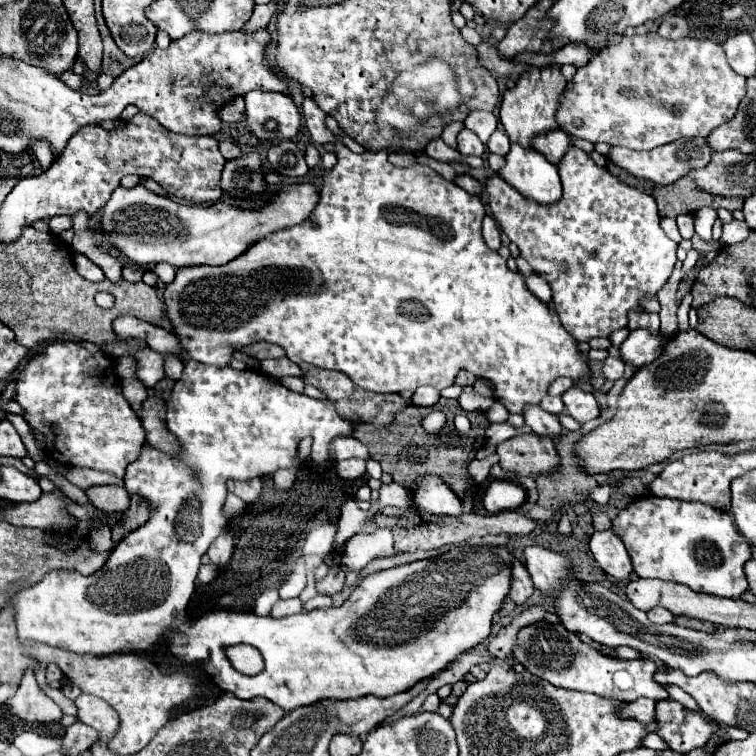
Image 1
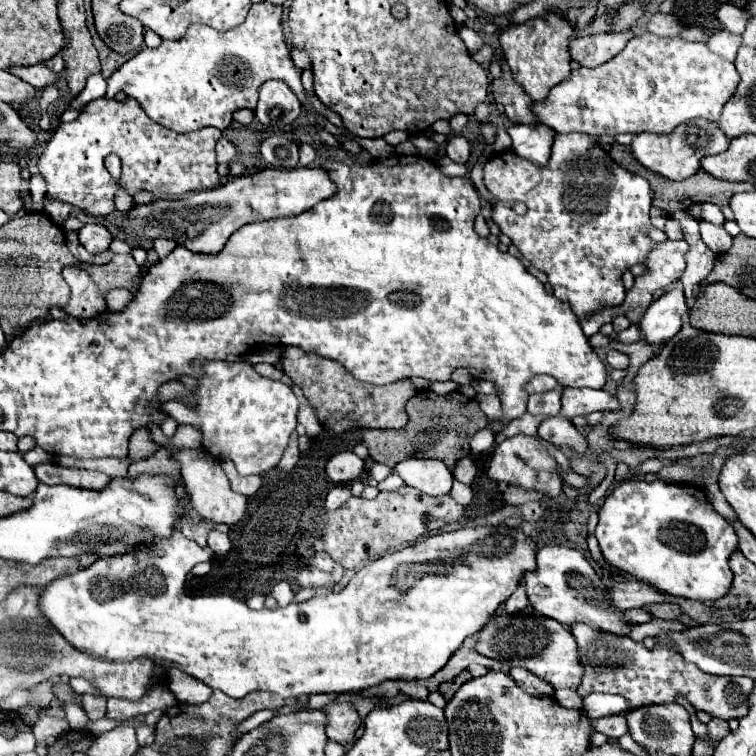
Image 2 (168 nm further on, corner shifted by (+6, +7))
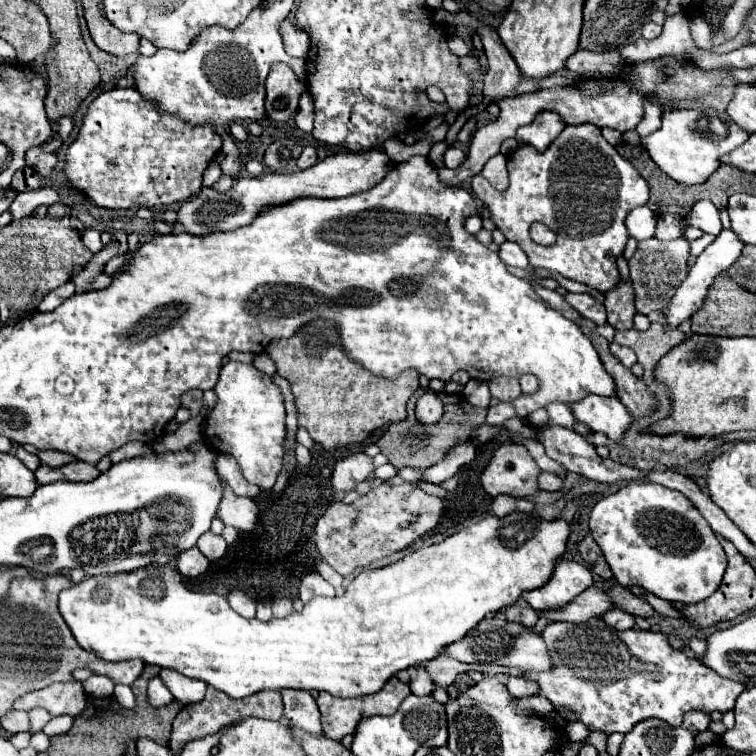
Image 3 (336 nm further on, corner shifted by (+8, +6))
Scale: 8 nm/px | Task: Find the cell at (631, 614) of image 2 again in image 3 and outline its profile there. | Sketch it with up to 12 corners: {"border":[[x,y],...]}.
{"border":[[610,609],[602,619],[618,631],[634,627],[634,617],[622,609]]}

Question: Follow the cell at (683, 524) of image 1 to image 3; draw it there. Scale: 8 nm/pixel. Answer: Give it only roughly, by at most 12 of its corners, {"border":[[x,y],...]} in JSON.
{"border":[[634,483],[590,511],[614,579],[710,597],[726,555],[680,493]]}

